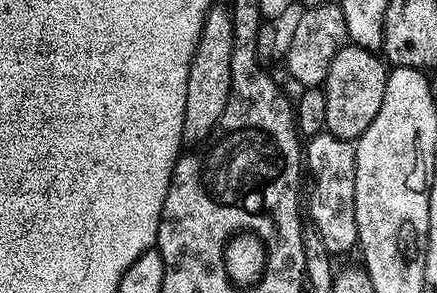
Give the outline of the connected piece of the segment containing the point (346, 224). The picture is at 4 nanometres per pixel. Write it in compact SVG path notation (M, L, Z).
M324 131L309 137L304 144L304 164L308 169L308 176L314 179L310 188L310 216L309 223L314 224L319 232L319 240L331 254L337 252L354 252L358 246L358 231L356 230L356 150L355 141L336 138L330 132Z

